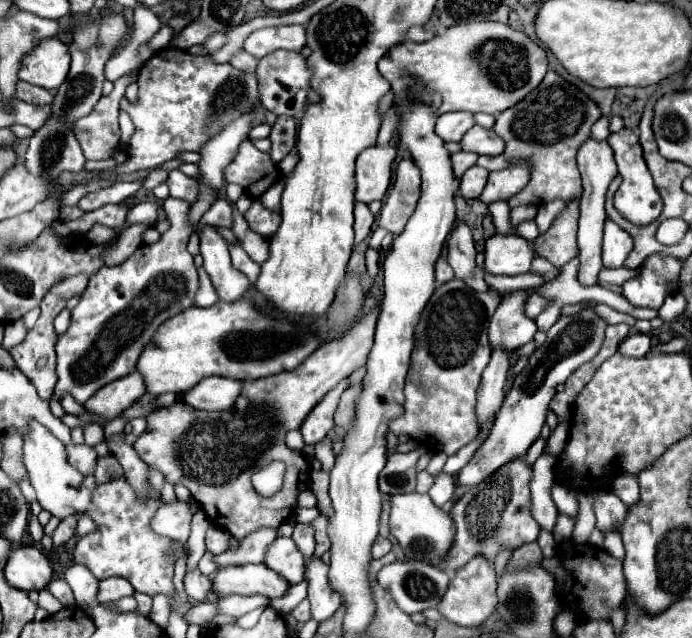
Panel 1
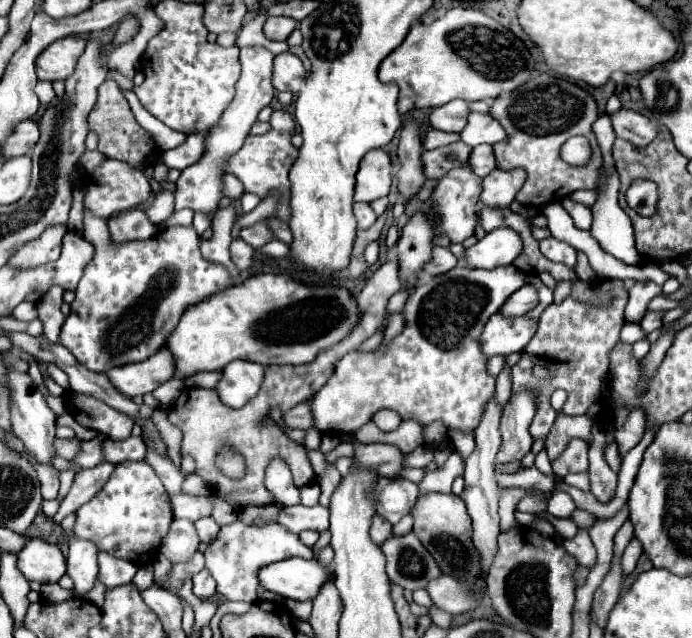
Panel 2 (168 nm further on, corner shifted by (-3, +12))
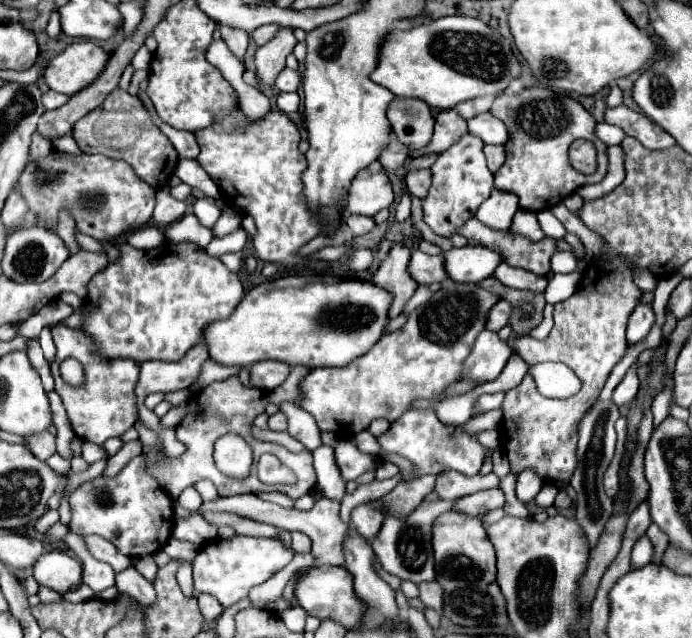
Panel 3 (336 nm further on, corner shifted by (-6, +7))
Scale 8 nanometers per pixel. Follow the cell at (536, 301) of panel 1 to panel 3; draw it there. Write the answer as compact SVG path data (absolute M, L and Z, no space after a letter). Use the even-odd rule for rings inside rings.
M501 299L501 301L489 311L489 317L487 317L487 329L499 331L501 327L507 325L509 317L511 317L511 303Z

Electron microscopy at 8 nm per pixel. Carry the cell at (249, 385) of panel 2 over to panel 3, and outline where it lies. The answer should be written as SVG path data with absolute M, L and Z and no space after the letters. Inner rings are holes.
M261 361L249 367L249 387L261 391L273 391L279 387L289 375L289 365L281 365L279 361Z

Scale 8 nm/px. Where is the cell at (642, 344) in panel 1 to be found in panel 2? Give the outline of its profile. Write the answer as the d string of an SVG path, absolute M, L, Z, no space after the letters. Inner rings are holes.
M648 312L644 316L644 320L640 322L640 326L646 330L646 332L652 332L652 330L658 330L662 328L662 318L664 318L664 312Z

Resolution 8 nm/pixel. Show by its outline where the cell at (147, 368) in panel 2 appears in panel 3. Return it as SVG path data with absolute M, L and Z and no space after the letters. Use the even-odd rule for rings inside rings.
M197 343L185 353L183 359L171 361L143 361L139 381L135 385L137 405L143 405L143 399L151 393L168 393L187 389L197 379L201 363L207 361L207 349L203 343Z

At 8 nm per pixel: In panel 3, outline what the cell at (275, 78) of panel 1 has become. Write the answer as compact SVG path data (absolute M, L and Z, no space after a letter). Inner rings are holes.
M283 69L275 81L275 87L279 91L297 91L301 87L301 73L295 69Z

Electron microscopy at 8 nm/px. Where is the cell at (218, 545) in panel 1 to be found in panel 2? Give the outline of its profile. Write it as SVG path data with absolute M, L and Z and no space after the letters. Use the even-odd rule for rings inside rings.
M202 518L202 520L196 520L194 522L194 528L196 528L196 532L198 532L198 536L200 536L200 540L202 542L212 542L214 540L214 536L218 534L218 524L214 522L214 518Z

